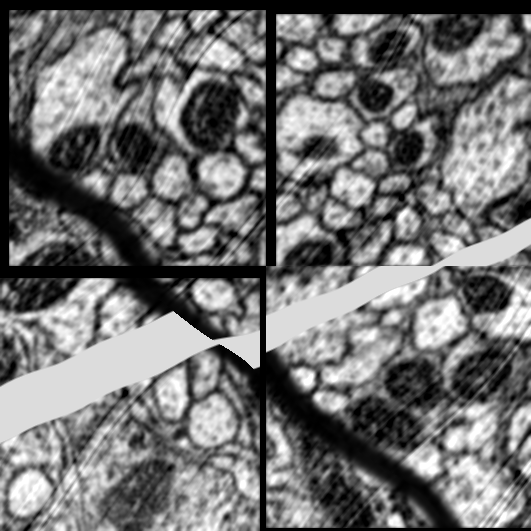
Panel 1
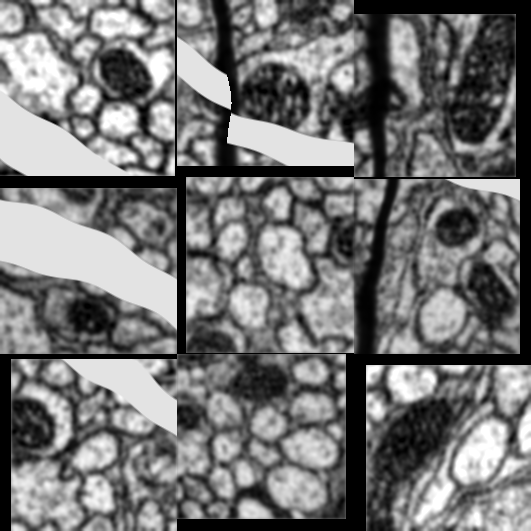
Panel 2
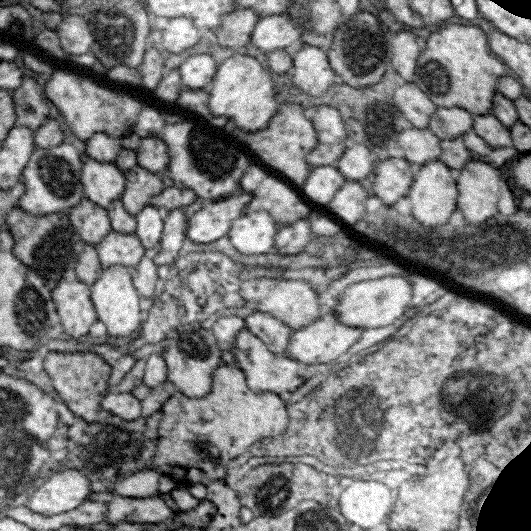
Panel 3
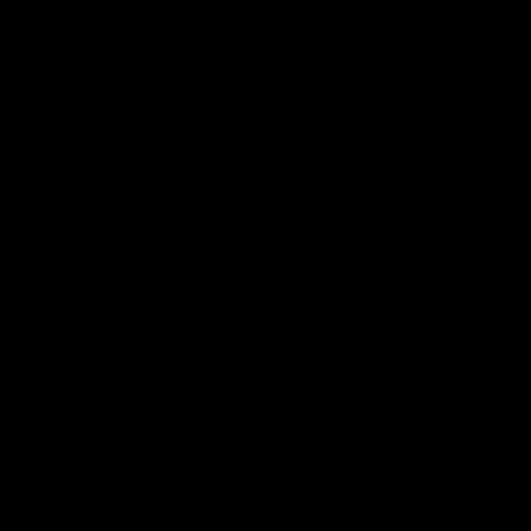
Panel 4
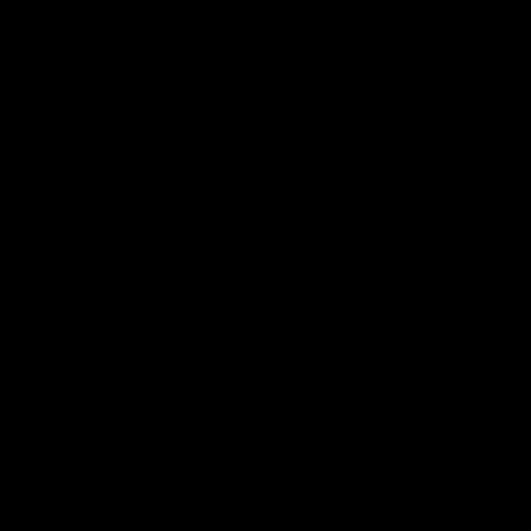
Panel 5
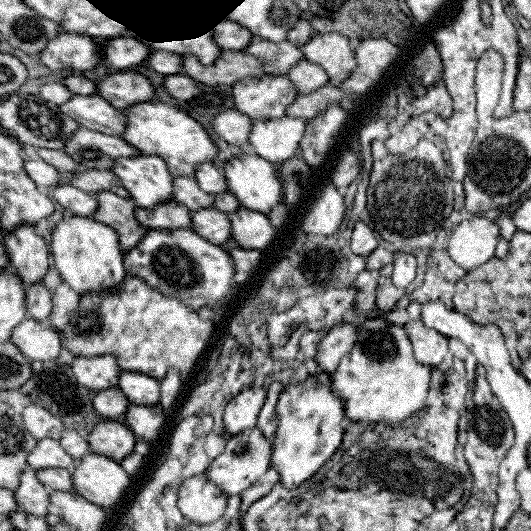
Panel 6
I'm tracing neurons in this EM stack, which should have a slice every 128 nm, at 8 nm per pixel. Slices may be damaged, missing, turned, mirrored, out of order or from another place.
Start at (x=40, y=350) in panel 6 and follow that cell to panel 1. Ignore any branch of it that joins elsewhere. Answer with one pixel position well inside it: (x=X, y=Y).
(x=439, y=324)

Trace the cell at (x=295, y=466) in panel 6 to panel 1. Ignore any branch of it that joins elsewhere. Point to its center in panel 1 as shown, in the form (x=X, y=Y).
(x=126, y=304)

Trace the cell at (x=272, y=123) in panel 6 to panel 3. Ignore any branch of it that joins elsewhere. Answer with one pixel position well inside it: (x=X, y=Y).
(x=52, y=178)

